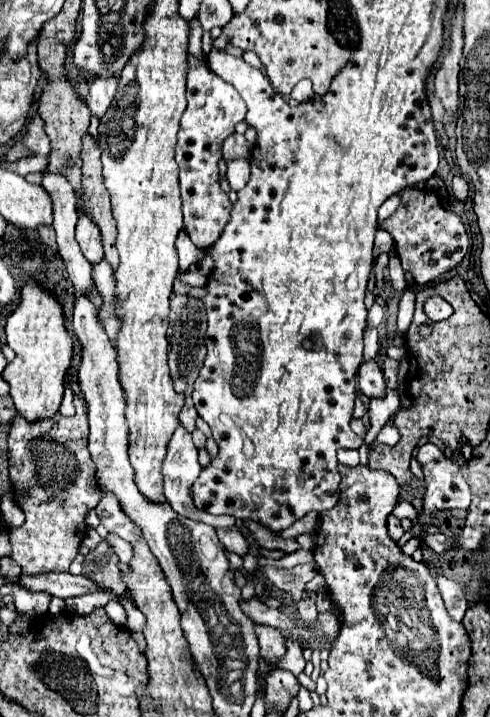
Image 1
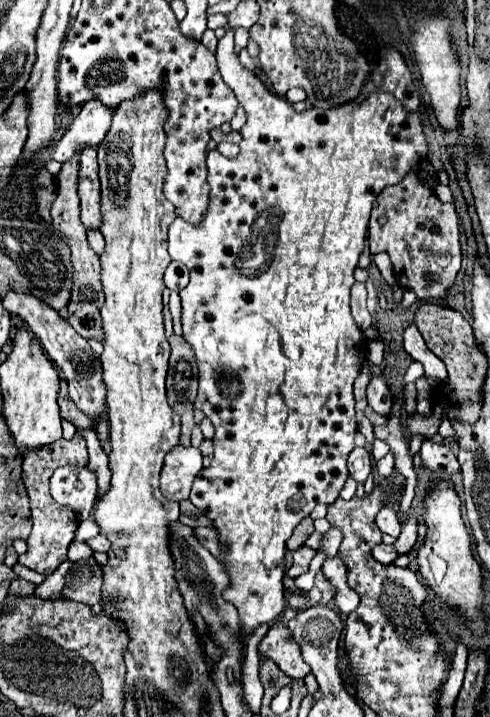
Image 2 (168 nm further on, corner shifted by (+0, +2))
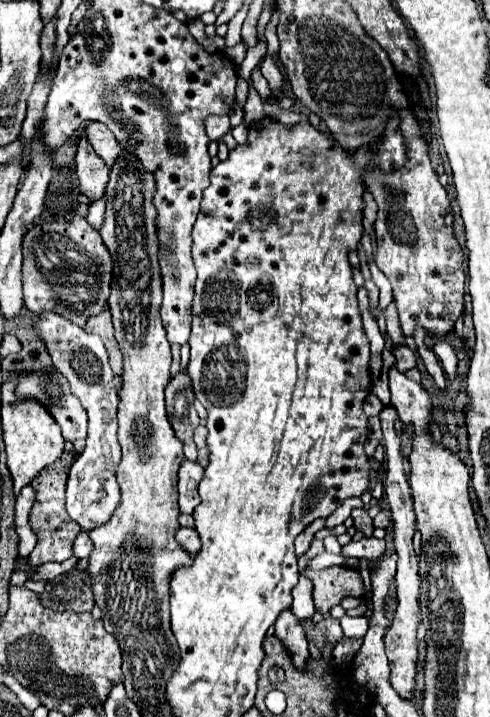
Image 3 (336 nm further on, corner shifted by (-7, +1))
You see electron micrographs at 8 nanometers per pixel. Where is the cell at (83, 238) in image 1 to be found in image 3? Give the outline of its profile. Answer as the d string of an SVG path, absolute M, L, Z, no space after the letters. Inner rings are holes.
M85 138L79 140L77 156L75 156L75 172L79 178L79 190L93 204L105 194L105 186L109 180L109 168L99 160L95 150L87 144Z

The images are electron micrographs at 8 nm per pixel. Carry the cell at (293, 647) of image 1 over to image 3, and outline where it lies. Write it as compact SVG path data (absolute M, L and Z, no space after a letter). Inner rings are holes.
M285 610L275 622L275 636L283 642L283 646L287 646L293 666L299 672L307 672L305 668L309 668L309 658L311 658L309 644L299 618L291 610Z

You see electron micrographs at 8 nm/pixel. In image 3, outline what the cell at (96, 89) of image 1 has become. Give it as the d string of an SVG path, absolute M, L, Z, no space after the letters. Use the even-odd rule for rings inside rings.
M87 122L85 136L87 136L87 142L93 146L93 150L107 162L107 166L111 166L121 152L121 146L115 140L115 134L105 124Z

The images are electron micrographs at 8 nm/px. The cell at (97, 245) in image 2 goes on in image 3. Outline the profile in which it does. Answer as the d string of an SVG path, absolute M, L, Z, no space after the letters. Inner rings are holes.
M105 198L97 200L95 204L91 204L85 218L87 218L87 222L89 222L95 230L101 230L101 226L103 226L103 214L105 214Z

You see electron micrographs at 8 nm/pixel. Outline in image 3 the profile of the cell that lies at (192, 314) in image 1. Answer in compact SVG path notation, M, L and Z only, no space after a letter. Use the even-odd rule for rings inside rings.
M187 370L171 378L169 386L165 388L165 402L167 402L169 422L175 434L179 436L179 440L183 440L185 444L185 458L197 460L197 446L193 442L193 430L199 424L199 416L193 406L195 392L193 392L191 378L187 376Z

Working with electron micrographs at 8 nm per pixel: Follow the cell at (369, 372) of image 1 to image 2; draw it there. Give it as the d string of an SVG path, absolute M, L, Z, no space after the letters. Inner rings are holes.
M372 377L370 385L368 385L368 405L382 417L388 417L390 415L390 409L392 409L392 397L390 397L390 391L386 387L386 383L378 377Z

